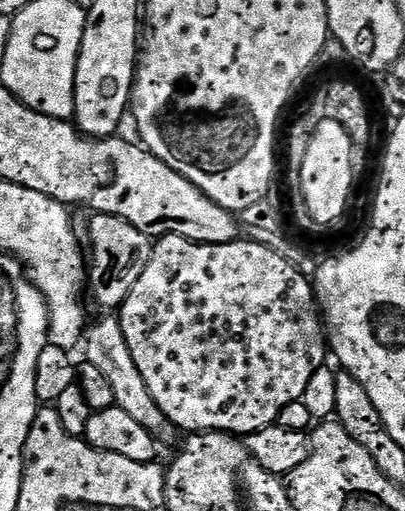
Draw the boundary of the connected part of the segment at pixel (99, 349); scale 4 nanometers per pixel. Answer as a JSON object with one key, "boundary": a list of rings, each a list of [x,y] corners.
{"boundary":[[[102,316],[98,323],[91,325],[84,335],[86,358],[102,373],[104,381],[110,385],[114,393],[113,405],[124,408],[124,412],[132,415],[143,428],[148,428],[159,439],[165,440],[176,434],[175,427],[167,422],[164,412],[160,412],[160,404],[152,400],[152,392],[148,392],[148,384],[144,384],[144,376],[140,376],[140,368],[136,368],[136,360],[132,360],[132,352],[128,348],[128,340],[124,338],[124,328],[120,328],[117,317]]]}

